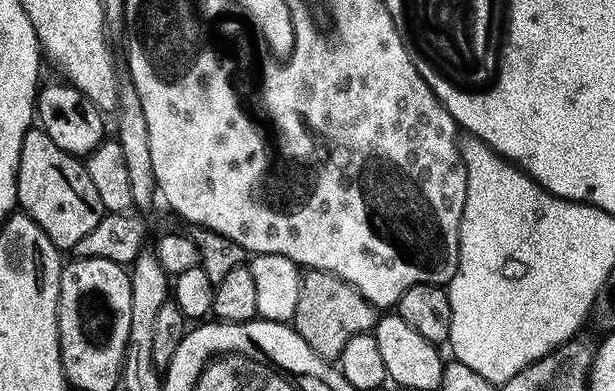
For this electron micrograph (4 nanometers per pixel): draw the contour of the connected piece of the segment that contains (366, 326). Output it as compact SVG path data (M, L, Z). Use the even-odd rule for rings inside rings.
M308 269L300 277L293 325L301 340L305 340L305 344L309 344L309 348L313 348L321 358L339 359L345 344L349 344L353 336L374 331L376 321L377 307L337 275Z

